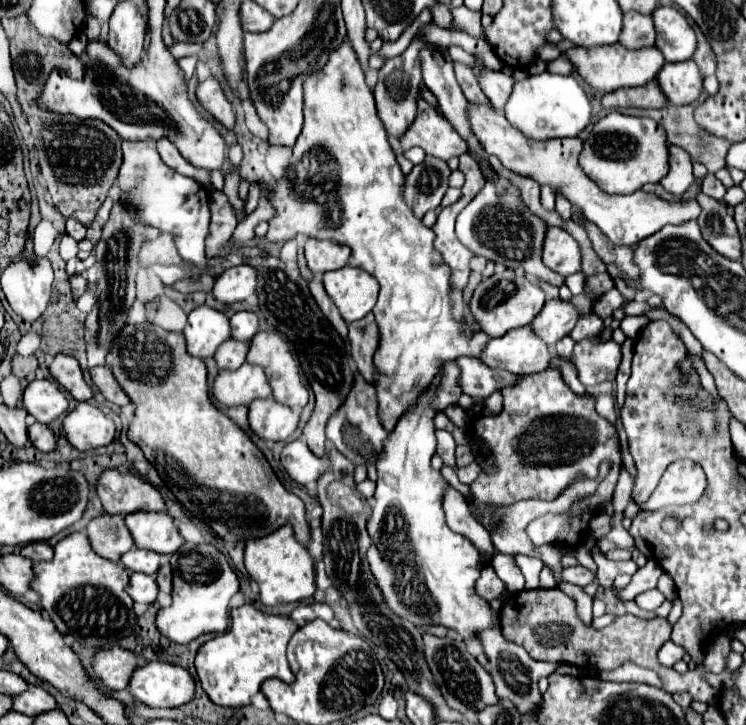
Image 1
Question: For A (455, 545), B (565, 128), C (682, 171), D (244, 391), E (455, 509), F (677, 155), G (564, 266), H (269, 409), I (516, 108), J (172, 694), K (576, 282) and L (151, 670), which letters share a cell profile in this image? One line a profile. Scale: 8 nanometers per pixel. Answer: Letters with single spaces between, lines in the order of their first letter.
A
B I
C F
D
E
G
H
J L
K

